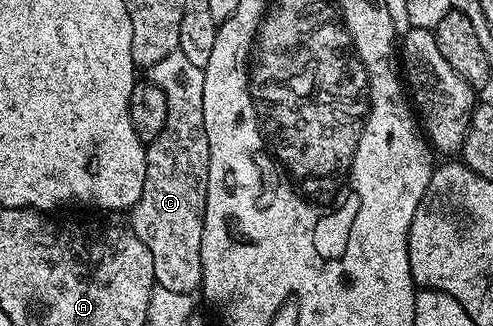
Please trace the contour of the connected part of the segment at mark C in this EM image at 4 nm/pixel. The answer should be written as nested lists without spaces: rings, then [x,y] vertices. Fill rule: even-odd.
[[[180,50],[168,53],[156,65],[148,68],[149,82],[160,85],[164,98],[168,101],[168,121],[160,137],[146,148],[146,172],[144,189],[138,202],[132,208],[134,216],[128,219],[136,237],[148,245],[152,253],[154,282],[172,293],[194,293],[202,286],[202,266],[200,265],[200,237],[204,233],[204,209],[208,193],[208,133],[204,133],[204,70],[192,65]]]

